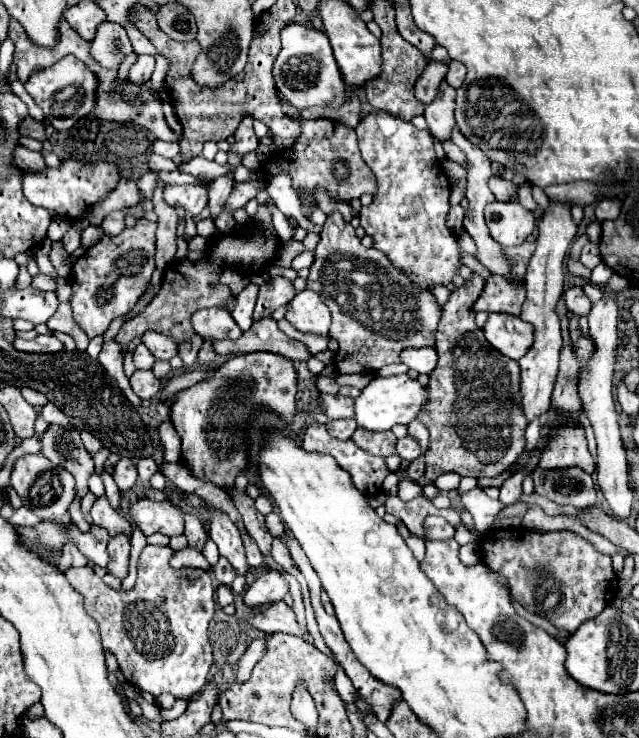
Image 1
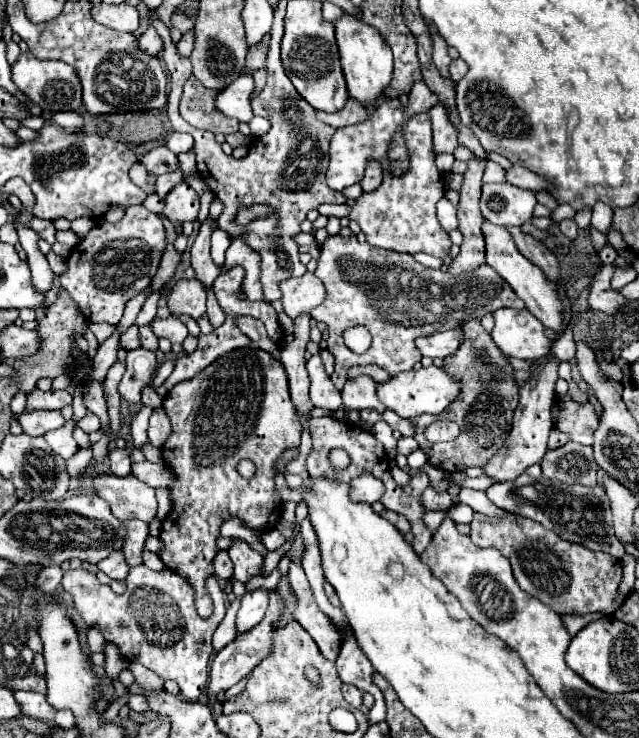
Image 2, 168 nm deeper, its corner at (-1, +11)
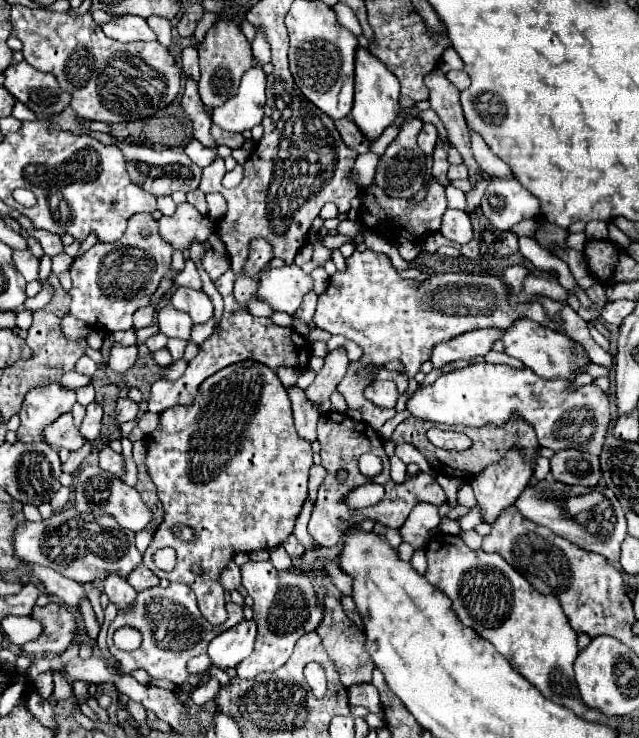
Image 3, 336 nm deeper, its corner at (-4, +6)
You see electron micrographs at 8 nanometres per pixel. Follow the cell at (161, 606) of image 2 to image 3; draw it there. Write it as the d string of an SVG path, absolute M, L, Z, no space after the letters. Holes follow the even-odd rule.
M169 584L167 588L153 586L147 590L141 590L137 594L135 604L129 606L129 610L117 612L117 618L111 622L111 626L107 630L107 648L113 654L113 658L121 662L123 674L143 668L151 674L151 678L165 678L165 680L171 680L173 684L181 686L183 682L187 682L187 676L189 676L187 662L199 654L205 654L207 644L215 636L229 630L231 626L237 626L243 620L243 606L229 602L227 608L229 608L229 618L223 622L223 626L211 626L201 616L197 602L193 598L193 590L189 590L189 586L185 586L185 584ZM125 624L135 626L143 634L143 644L133 652L119 650L111 638L113 632Z

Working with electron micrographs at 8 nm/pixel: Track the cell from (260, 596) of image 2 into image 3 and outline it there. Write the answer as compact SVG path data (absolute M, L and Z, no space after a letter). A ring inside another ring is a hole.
M243 620L235 628L225 630L221 636L213 638L209 642L209 658L213 660L213 666L225 670L235 668L241 660L245 660L253 652L257 636L257 626L253 620Z

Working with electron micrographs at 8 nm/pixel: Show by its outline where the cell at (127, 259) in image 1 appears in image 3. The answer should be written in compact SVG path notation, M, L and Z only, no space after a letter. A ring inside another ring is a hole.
M151 214L131 216L125 234L119 240L97 242L71 264L71 314L101 332L129 330L133 326L133 312L149 304L161 278L169 272L171 252L171 244L161 238L157 220Z

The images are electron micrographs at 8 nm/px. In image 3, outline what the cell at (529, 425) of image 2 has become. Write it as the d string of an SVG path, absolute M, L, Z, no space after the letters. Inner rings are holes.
M513 446L511 450L505 452L505 456L497 464L487 466L483 472L479 472L471 478L471 486L475 490L477 504L481 506L481 512L483 512L483 522L491 524L493 518L497 518L497 514L503 508L511 506L513 498L517 498L517 494L521 494L521 490L529 484L529 480L533 476L533 470L535 470L535 464L537 464L537 458L539 458L539 452L529 456L529 454L525 454L523 448Z

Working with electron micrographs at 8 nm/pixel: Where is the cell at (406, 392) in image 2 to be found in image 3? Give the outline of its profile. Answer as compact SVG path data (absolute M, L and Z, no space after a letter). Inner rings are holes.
M475 362L461 370L439 376L429 386L421 386L415 394L411 394L407 398L405 410L415 418L429 420L435 424L449 424L449 426L453 426L453 424L463 424L463 426L505 424L513 414L519 414L523 420L527 420L535 428L539 446L553 448L555 452L565 450L565 448L579 448L579 450L585 450L591 454L599 454L601 446L603 446L603 438L605 438L605 426L609 426L609 418L613 418L609 414L609 410L611 410L609 398L605 398L605 394L601 394L601 390L597 390L597 386L593 386L593 384L585 384L575 390L571 390L569 386L571 386L569 380L561 380L561 378L545 380L529 368L515 370L505 364Z

